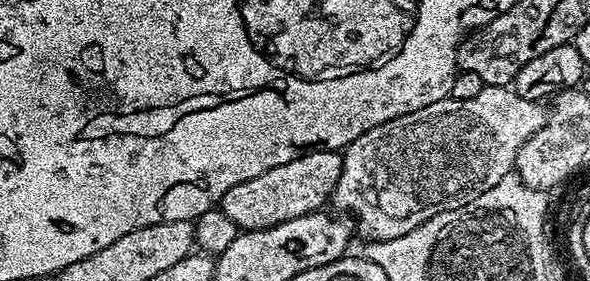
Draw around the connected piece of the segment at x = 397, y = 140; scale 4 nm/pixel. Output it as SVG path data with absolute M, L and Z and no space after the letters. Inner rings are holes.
M484 86L475 98L469 98L468 100L448 98L441 102L433 102L421 110L413 110L409 114L393 118L389 122L381 122L381 126L373 126L373 130L361 134L352 144L347 145L342 153L343 173L337 182L334 194L330 198L330 203L332 205L336 204L339 207L336 209L340 213L350 214L357 225L358 235L360 237L362 235L368 236L366 238L368 241L378 242L380 240L401 238L401 234L409 234L413 230L417 230L417 226L429 222L429 218L437 218L437 214L449 210L461 210L465 206L469 206L469 202L473 202L473 198L481 198L481 194L485 190L493 190L493 186L497 186L501 181L508 179L516 167L519 151L529 142L531 136L540 132L547 125L549 112L546 107L544 109L543 107L542 103L521 98L510 87Z

